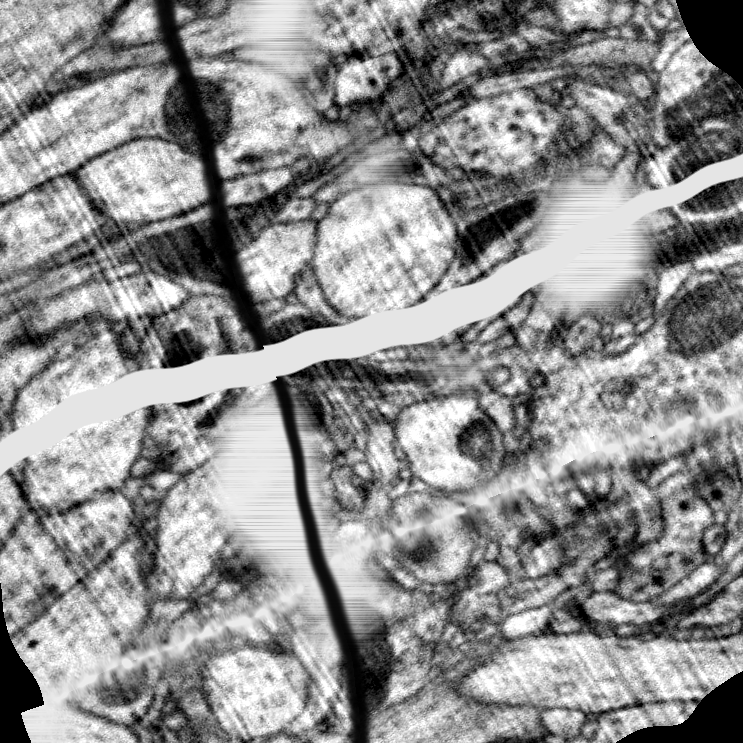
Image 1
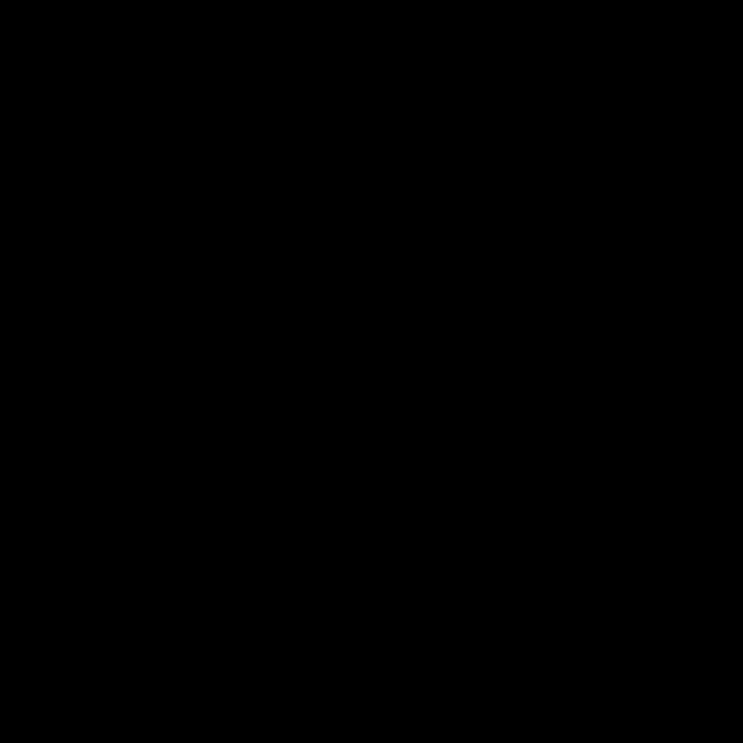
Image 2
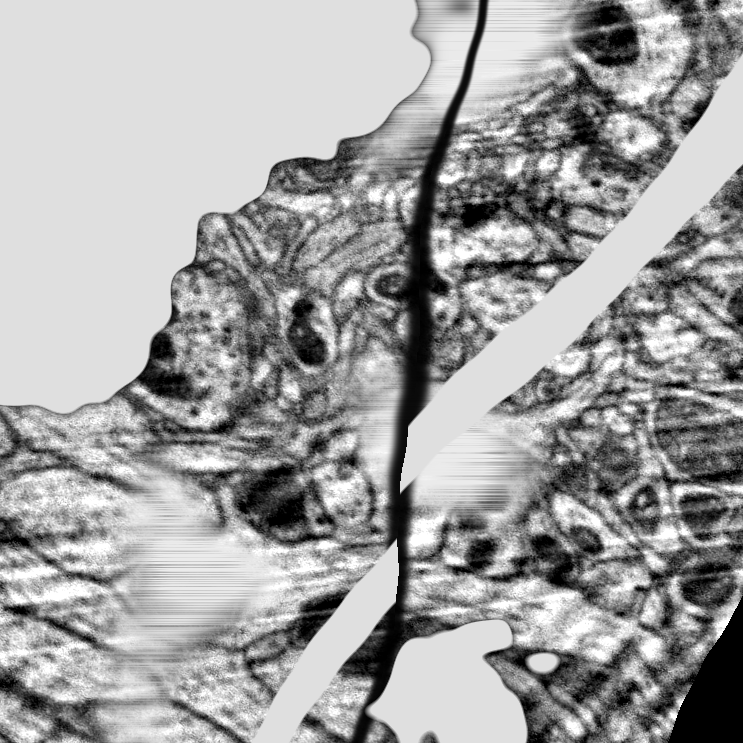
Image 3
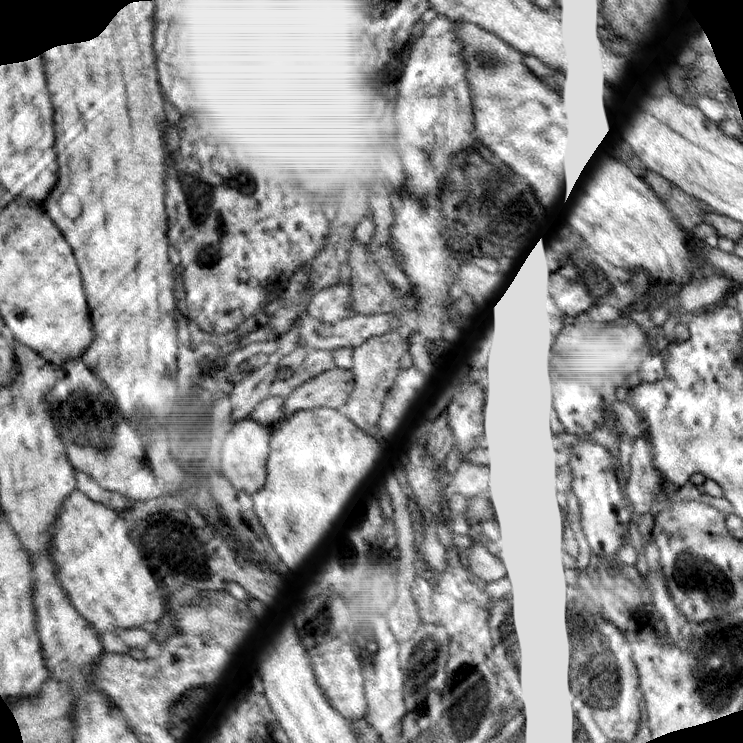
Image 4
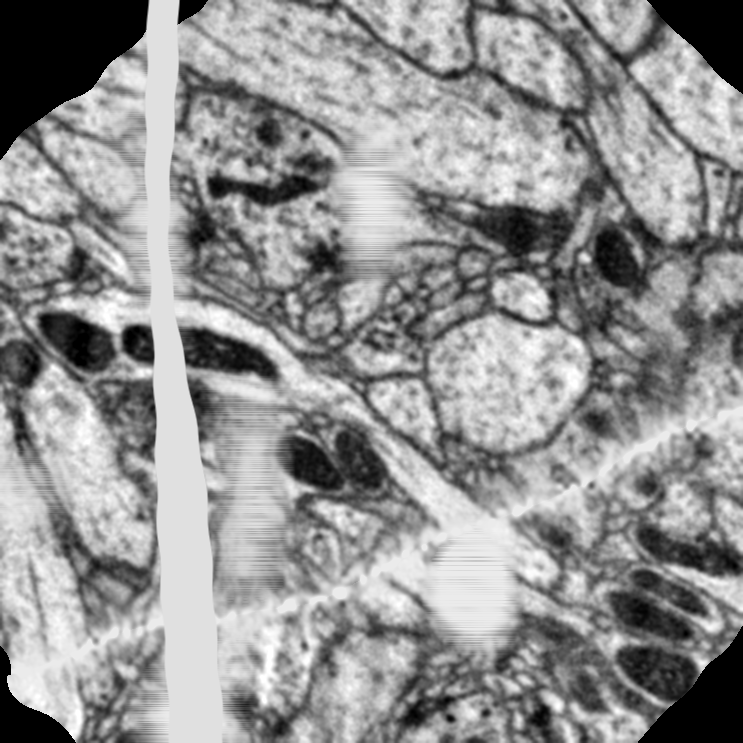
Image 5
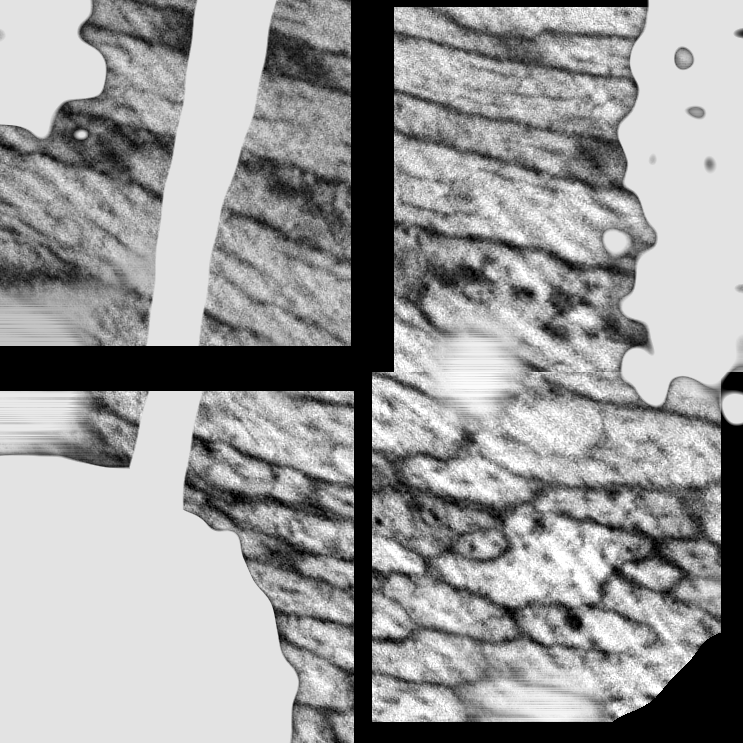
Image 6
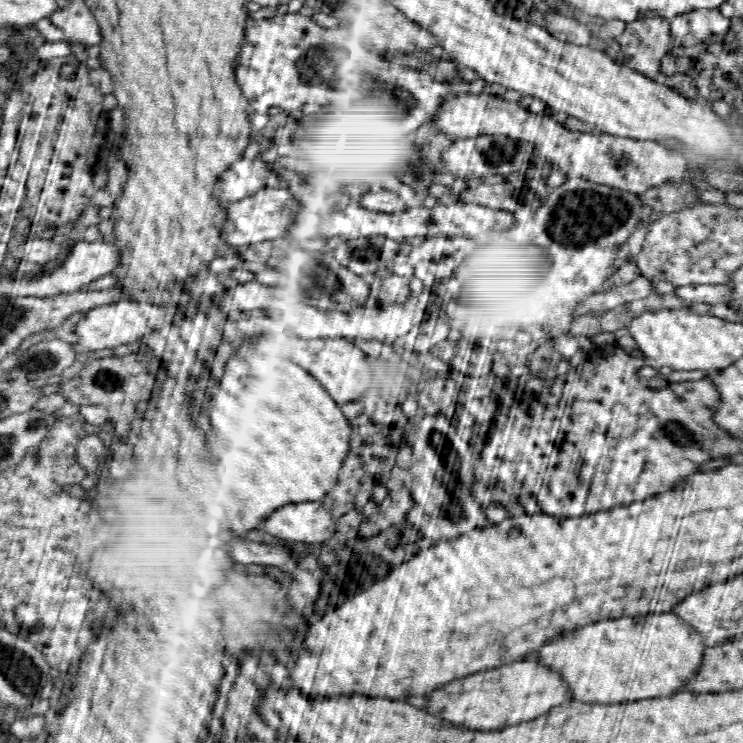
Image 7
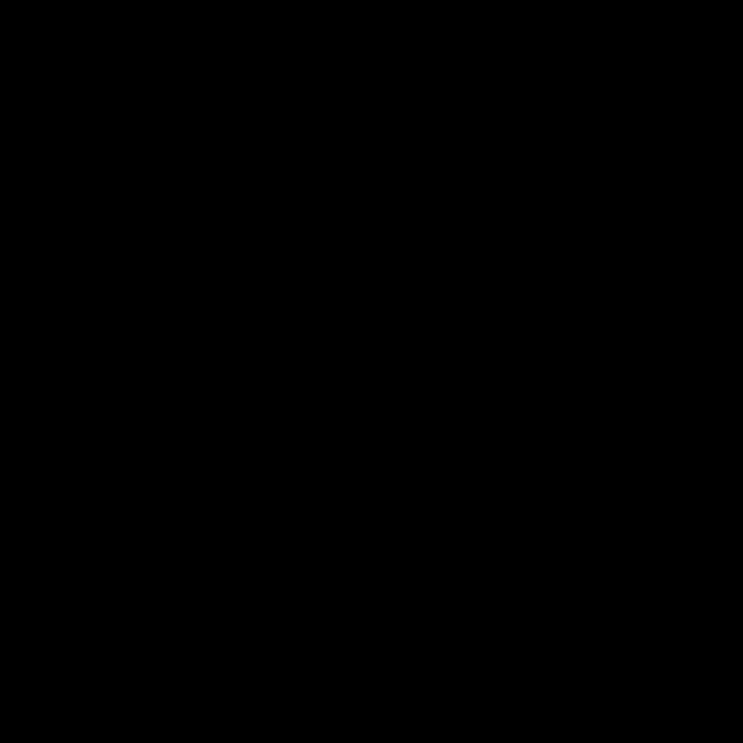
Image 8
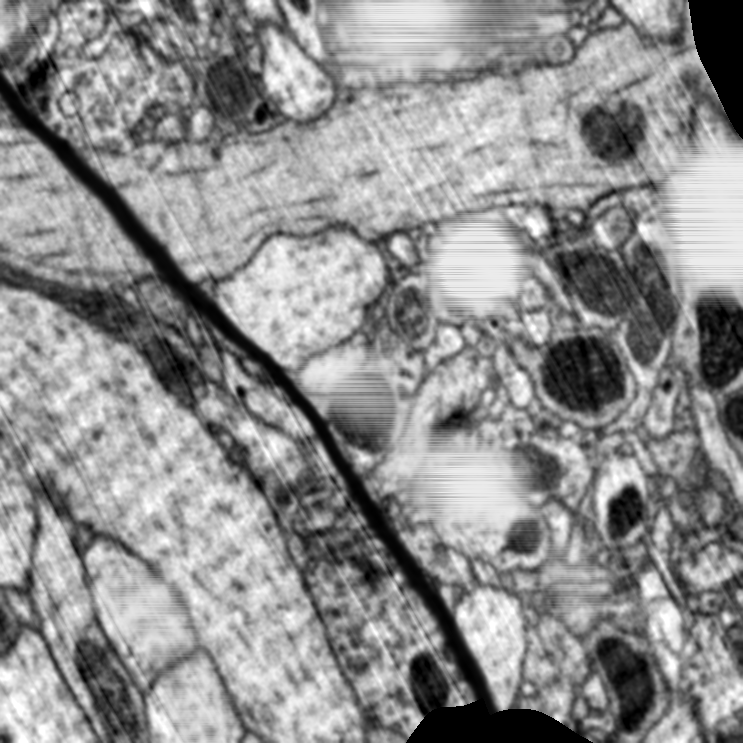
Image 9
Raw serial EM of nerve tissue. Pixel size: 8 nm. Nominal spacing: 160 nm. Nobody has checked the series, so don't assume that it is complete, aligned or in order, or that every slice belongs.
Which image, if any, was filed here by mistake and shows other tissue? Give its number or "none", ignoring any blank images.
6

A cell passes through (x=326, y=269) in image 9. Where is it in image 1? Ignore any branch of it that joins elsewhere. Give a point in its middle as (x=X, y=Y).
(x=383, y=247)

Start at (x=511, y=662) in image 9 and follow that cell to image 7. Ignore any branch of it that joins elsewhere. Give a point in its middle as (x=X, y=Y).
(x=686, y=341)

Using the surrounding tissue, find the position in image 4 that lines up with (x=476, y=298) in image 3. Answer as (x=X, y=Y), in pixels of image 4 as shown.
(x=456, y=424)

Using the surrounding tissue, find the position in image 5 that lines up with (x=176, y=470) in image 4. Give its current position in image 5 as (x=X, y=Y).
(x=546, y=224)

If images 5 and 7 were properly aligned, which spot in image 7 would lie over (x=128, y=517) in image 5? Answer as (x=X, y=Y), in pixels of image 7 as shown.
(x=433, y=122)

